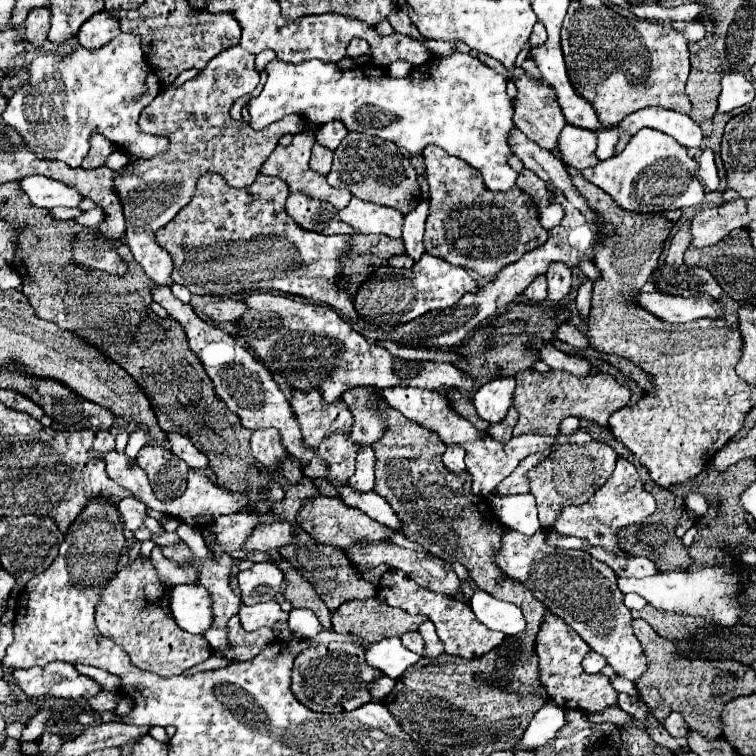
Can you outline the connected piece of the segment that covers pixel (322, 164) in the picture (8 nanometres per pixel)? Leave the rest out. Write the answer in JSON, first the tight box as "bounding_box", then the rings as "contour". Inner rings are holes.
{"bounding_box":[309,142,333,175],"contour":[[[314,142],[312,146],[312,158],[309,161],[309,167],[315,172],[327,175],[330,172],[330,166],[333,162],[333,152]]]}

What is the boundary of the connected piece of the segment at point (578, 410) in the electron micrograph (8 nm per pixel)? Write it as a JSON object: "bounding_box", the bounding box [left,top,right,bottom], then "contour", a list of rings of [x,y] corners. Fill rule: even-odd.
{"bounding_box":[514,370,630,436],"contour":[[[524,370],[516,376],[516,390],[514,390],[514,406],[520,414],[518,424],[514,426],[514,436],[520,434],[544,434],[556,436],[560,420],[566,416],[584,416],[592,418],[600,426],[608,424],[608,416],[626,406],[630,402],[630,388],[616,382],[616,378],[608,374],[594,374],[588,378],[578,378],[568,372],[550,370],[540,374],[536,370]]]}

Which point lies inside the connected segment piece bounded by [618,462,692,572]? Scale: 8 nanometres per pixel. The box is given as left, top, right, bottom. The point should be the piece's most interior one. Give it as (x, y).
(654, 538)

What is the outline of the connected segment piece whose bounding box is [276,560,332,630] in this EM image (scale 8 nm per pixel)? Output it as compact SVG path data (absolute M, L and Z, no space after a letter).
M276 560L276 564L282 568L284 576L286 576L286 592L284 592L284 598L294 606L294 608L308 608L312 610L322 628L324 630L332 630L332 622L330 622L330 610L326 608L326 604L320 600L320 596L316 596L312 584L308 584L308 580L304 576L298 574L296 568L292 568L290 562L284 562L284 560Z

